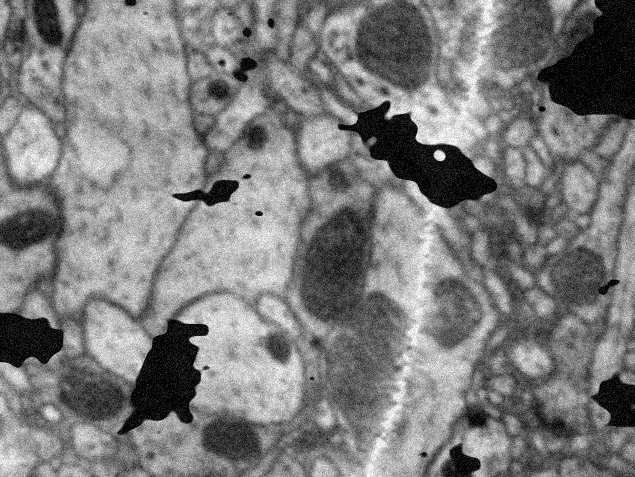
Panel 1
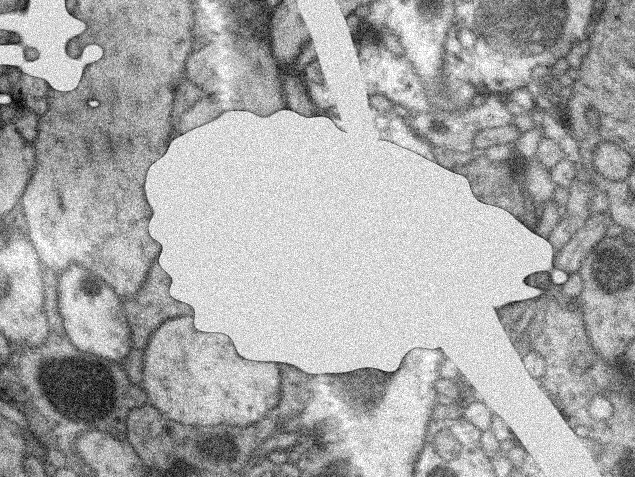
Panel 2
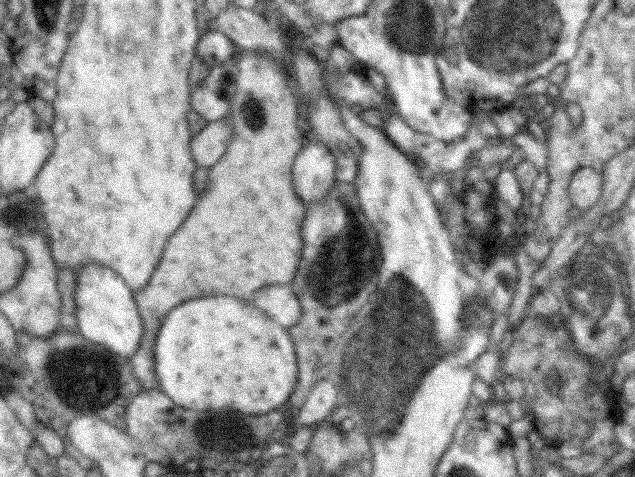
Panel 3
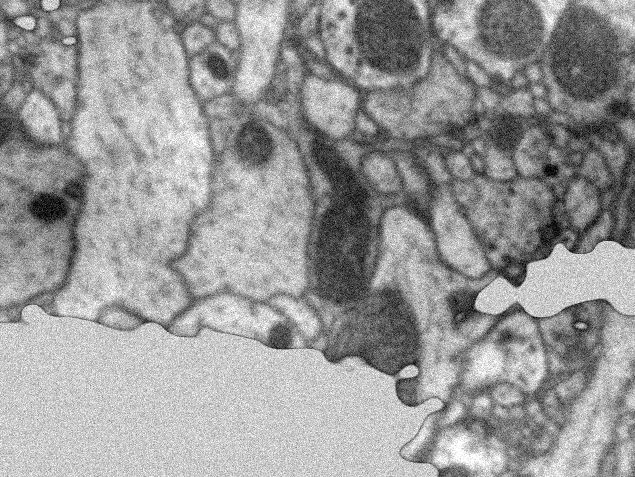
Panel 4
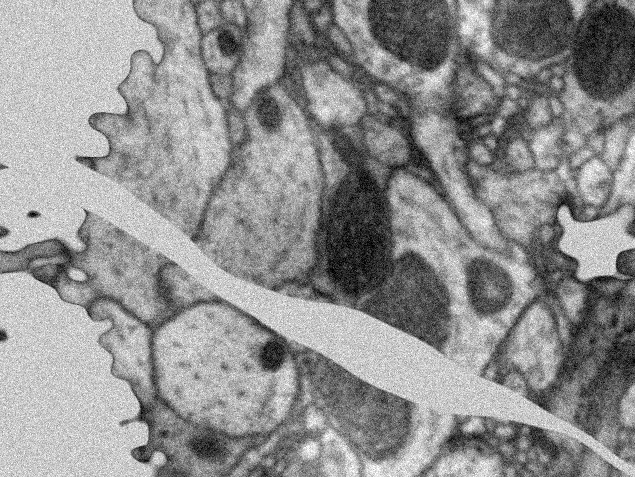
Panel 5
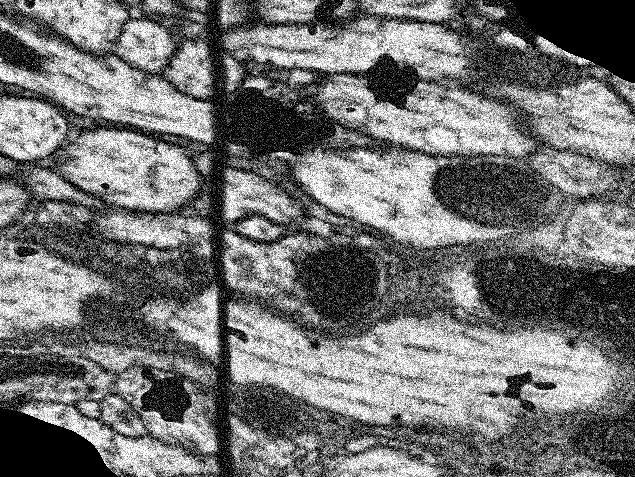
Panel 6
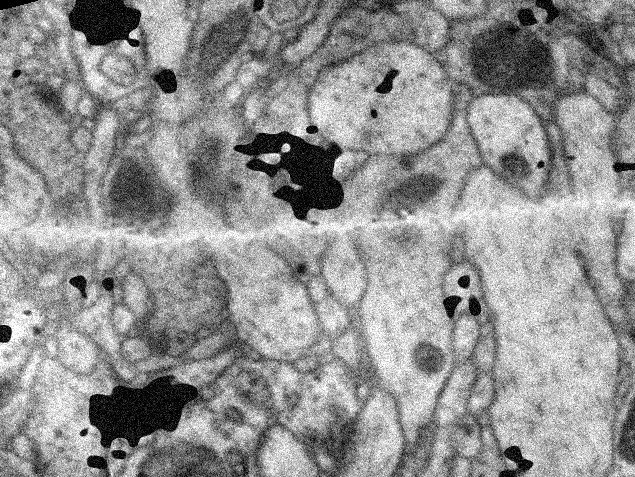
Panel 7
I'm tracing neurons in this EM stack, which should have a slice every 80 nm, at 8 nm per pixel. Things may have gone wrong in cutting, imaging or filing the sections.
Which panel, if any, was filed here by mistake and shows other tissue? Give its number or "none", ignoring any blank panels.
6

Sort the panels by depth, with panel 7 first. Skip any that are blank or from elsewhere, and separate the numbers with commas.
7, 2, 3, 1, 5, 4

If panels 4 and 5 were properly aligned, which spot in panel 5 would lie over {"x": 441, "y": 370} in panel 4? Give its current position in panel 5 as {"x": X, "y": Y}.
{"x": 462, "y": 351}

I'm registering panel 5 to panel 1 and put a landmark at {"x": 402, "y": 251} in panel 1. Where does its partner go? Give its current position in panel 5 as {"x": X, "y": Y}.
{"x": 421, "y": 211}

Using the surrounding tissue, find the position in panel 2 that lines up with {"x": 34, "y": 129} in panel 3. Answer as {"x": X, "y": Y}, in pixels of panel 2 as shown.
{"x": 22, "y": 146}

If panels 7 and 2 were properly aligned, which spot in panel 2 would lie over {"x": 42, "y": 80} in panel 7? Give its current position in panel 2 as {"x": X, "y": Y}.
{"x": 520, "y": 451}

